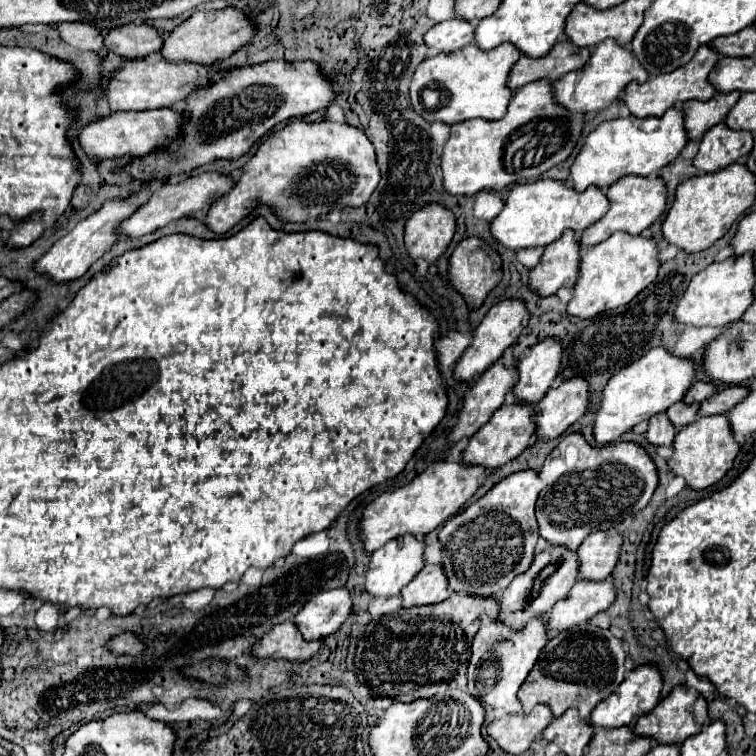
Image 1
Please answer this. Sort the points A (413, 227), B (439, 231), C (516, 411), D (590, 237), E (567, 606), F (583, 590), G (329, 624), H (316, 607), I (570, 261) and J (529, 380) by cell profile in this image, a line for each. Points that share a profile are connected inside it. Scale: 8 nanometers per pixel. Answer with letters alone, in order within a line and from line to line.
A B
C
D
E F
G H
I
J

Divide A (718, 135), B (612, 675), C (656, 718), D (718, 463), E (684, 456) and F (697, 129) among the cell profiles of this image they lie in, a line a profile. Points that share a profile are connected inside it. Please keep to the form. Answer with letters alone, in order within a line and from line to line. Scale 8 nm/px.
A
B
C
D E
F

